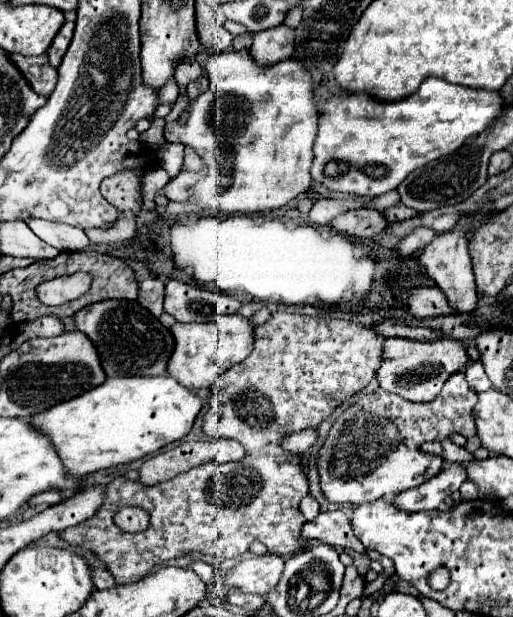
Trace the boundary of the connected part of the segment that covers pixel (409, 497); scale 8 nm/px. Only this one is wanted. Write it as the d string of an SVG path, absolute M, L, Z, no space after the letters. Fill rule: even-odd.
M450 464L444 470L440 470L434 478L426 480L422 486L400 492L394 498L394 506L406 512L434 510L444 502L446 496L456 492L462 482L466 482L466 472L458 464Z

